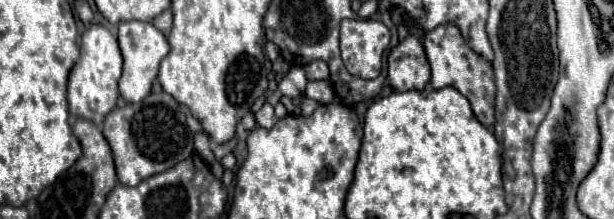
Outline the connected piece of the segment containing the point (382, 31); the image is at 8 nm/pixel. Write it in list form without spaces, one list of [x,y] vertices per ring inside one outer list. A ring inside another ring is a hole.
[[[344,19],[340,23],[340,51],[346,69],[362,79],[378,77],[390,31],[374,19]]]

